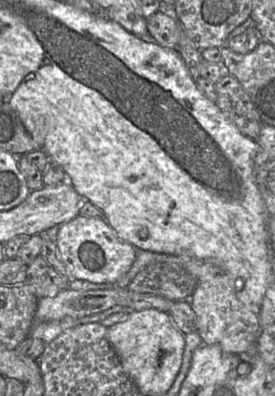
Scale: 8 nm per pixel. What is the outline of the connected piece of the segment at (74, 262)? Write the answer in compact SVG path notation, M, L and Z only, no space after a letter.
M77 215L61 225L56 245L66 266L70 279L85 280L91 283L116 283L133 265L137 250L132 244L117 237L114 229L103 217Z

